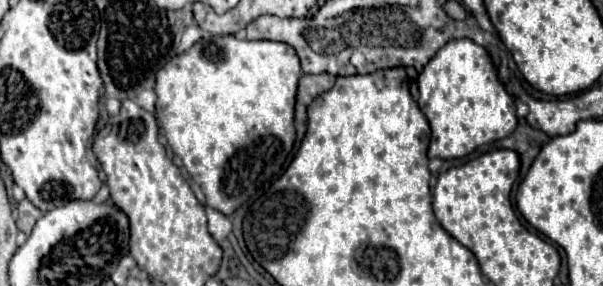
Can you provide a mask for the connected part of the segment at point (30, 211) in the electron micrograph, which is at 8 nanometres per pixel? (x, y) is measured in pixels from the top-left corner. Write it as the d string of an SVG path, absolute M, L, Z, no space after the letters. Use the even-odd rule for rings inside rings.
M24 199L24 201L18 203L18 219L16 219L16 225L18 225L20 231L24 231L26 235L30 235L30 231L36 225L38 217L42 217L42 211L36 209L28 199Z

